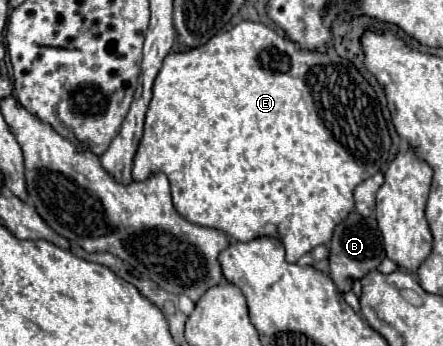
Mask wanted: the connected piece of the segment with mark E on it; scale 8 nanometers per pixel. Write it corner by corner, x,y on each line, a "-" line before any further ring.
241,21
231,31
215,35
209,43
205,43
205,47
197,47
187,53
171,51
165,57
163,67
153,85
153,99
149,103
145,117
145,133
133,161
133,179
141,181
155,171
165,173
171,183
173,205
187,221
201,227
219,229
229,237
233,237
235,241
249,241
259,235
273,235
283,241
287,249
287,261
295,263
301,255
313,251
317,245
329,243
335,227
341,223
341,219
347,219
347,215
355,207
353,189
381,171
381,165
385,165
385,161
389,159
389,147
391,147
391,137
381,113
379,99
369,81
357,71
357,67
347,57
341,57
333,51
319,53
319,51
301,49
291,39
277,35
277,31
269,29
263,23

